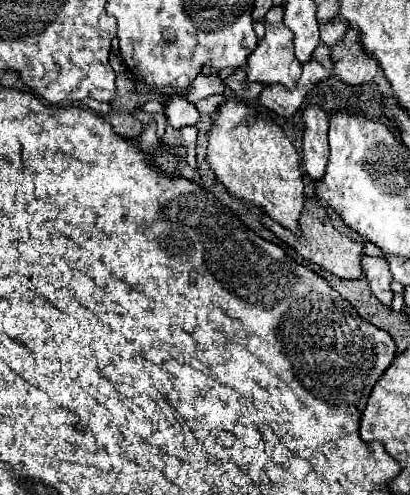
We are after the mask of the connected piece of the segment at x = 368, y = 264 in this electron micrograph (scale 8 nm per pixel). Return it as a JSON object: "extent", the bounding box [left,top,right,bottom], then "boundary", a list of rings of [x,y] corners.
{"extent":[361,256,393,307],"boundary":[[[361,256],[361,268],[363,268],[366,278],[368,278],[369,287],[377,299],[391,307],[391,298],[393,298],[393,290],[391,290],[391,272],[389,272],[389,264],[385,258],[381,256]]]}

